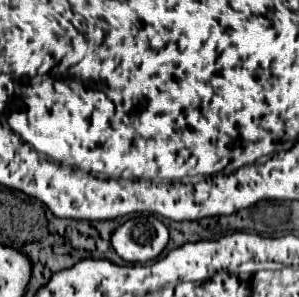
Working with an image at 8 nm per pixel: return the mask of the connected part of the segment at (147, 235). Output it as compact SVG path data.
M152 214L126 220L114 234L112 246L126 262L150 262L168 244L168 228Z

